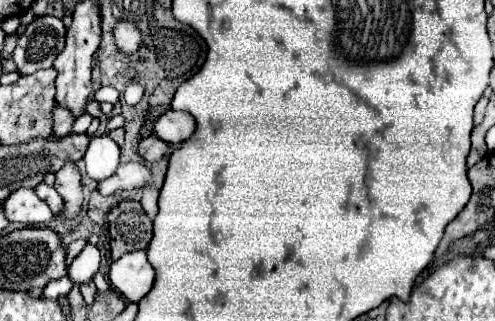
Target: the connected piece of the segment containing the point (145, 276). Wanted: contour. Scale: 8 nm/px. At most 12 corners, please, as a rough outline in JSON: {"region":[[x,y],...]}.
{"region":[[145,250],[111,262],[109,282],[129,302],[151,290]]}

